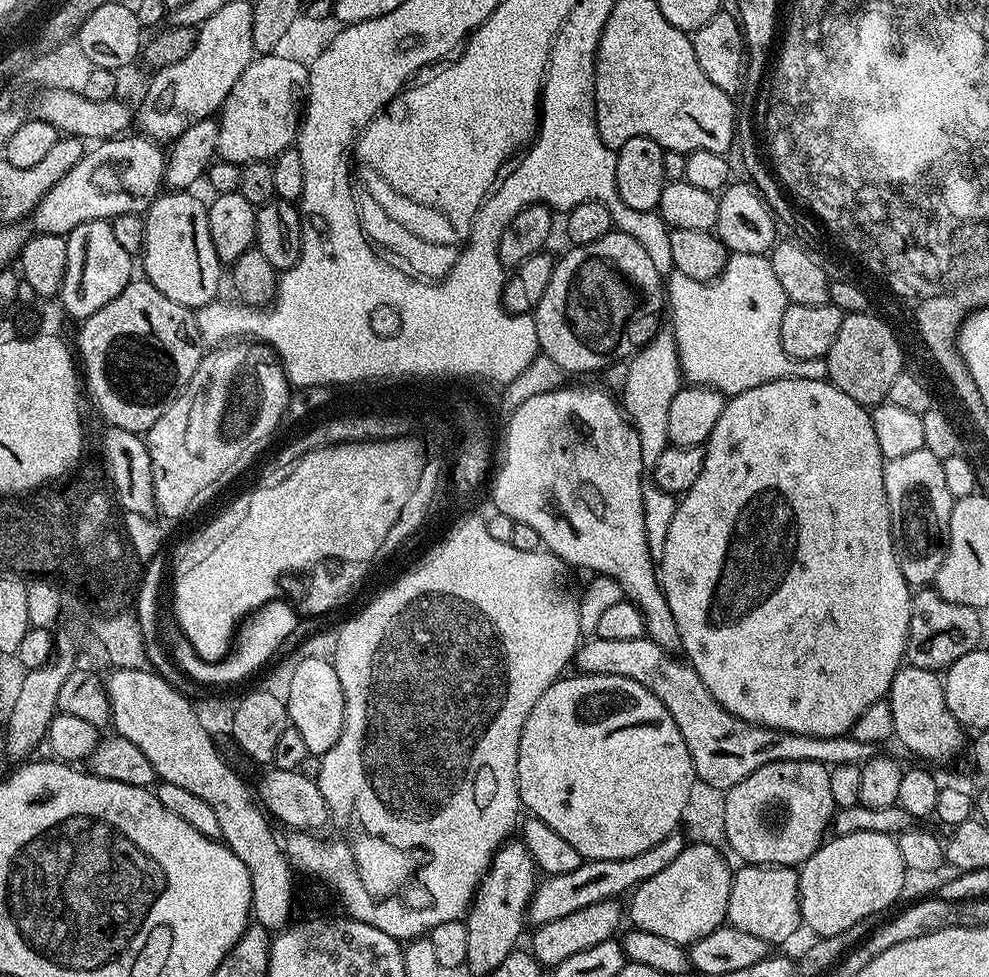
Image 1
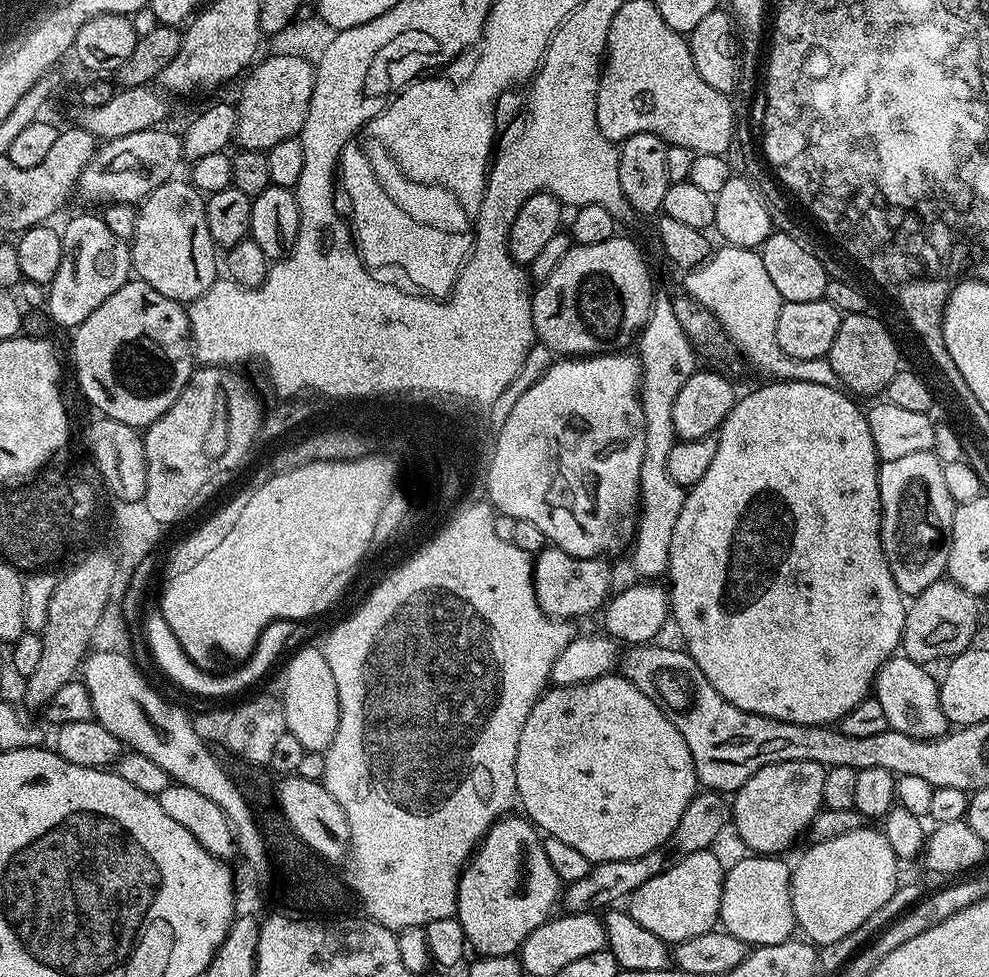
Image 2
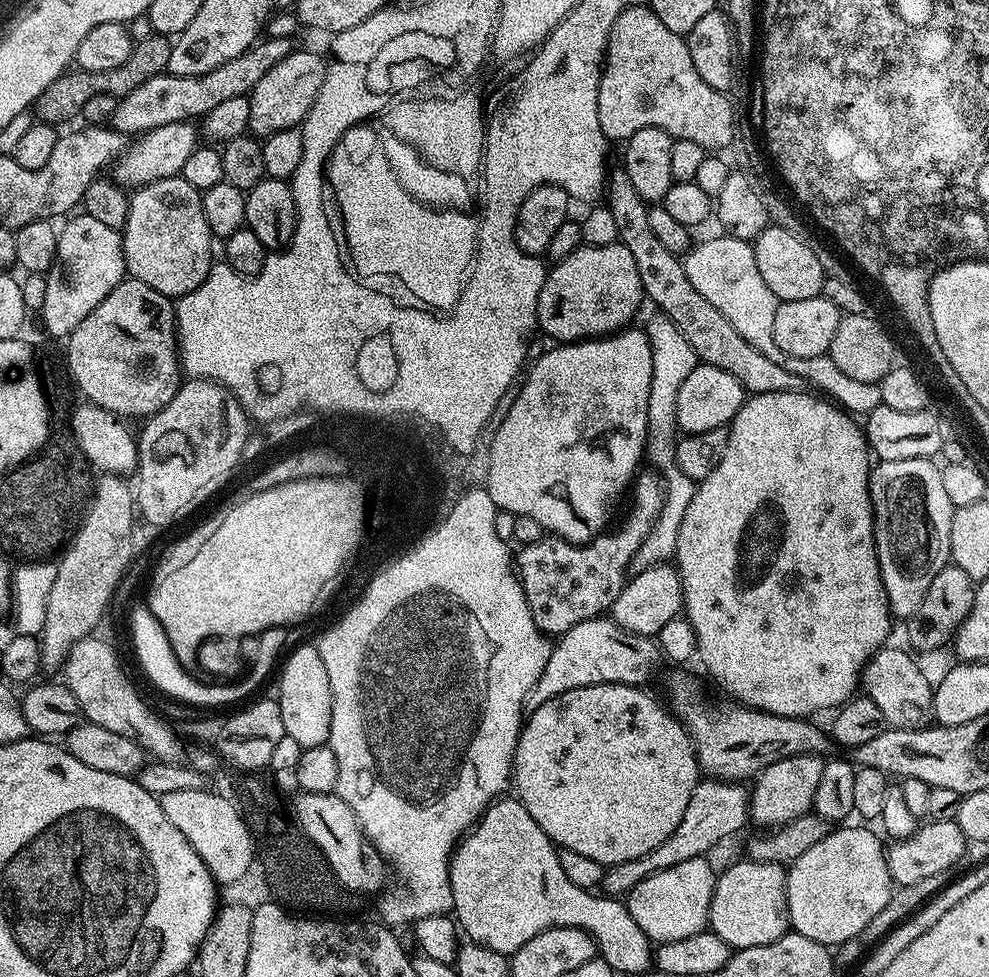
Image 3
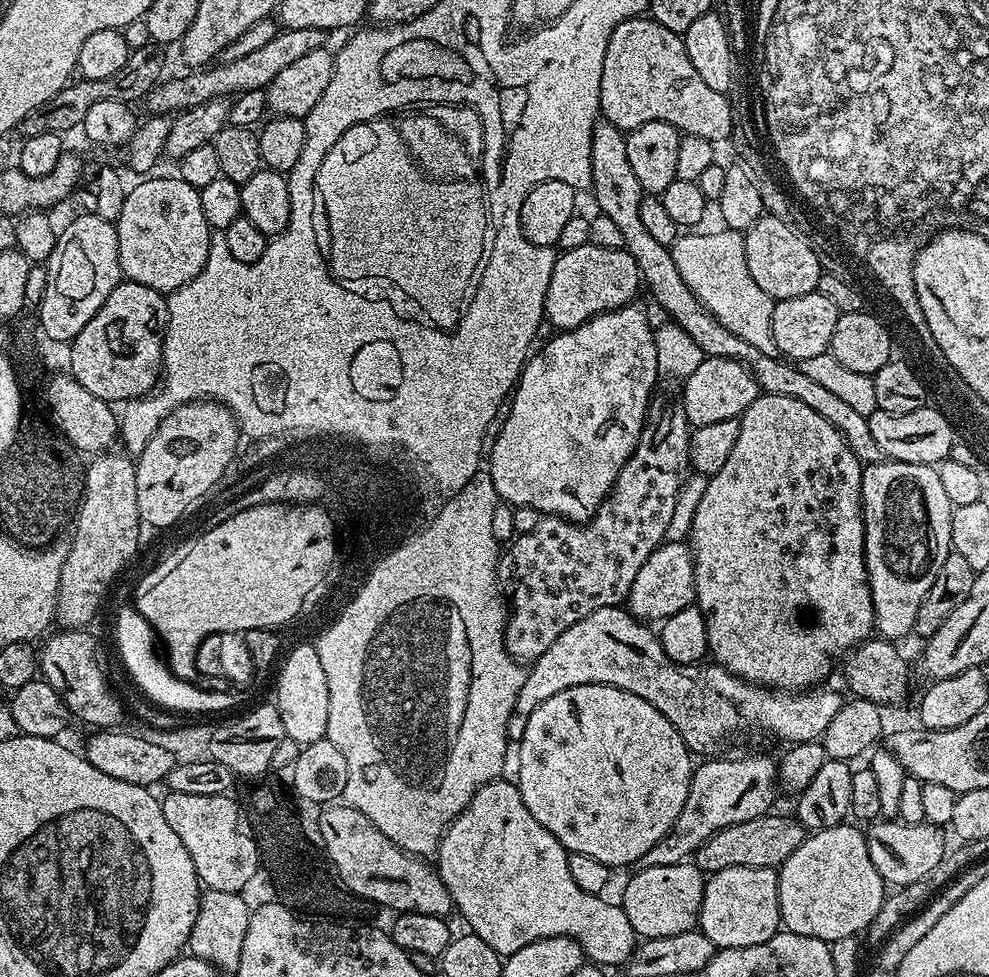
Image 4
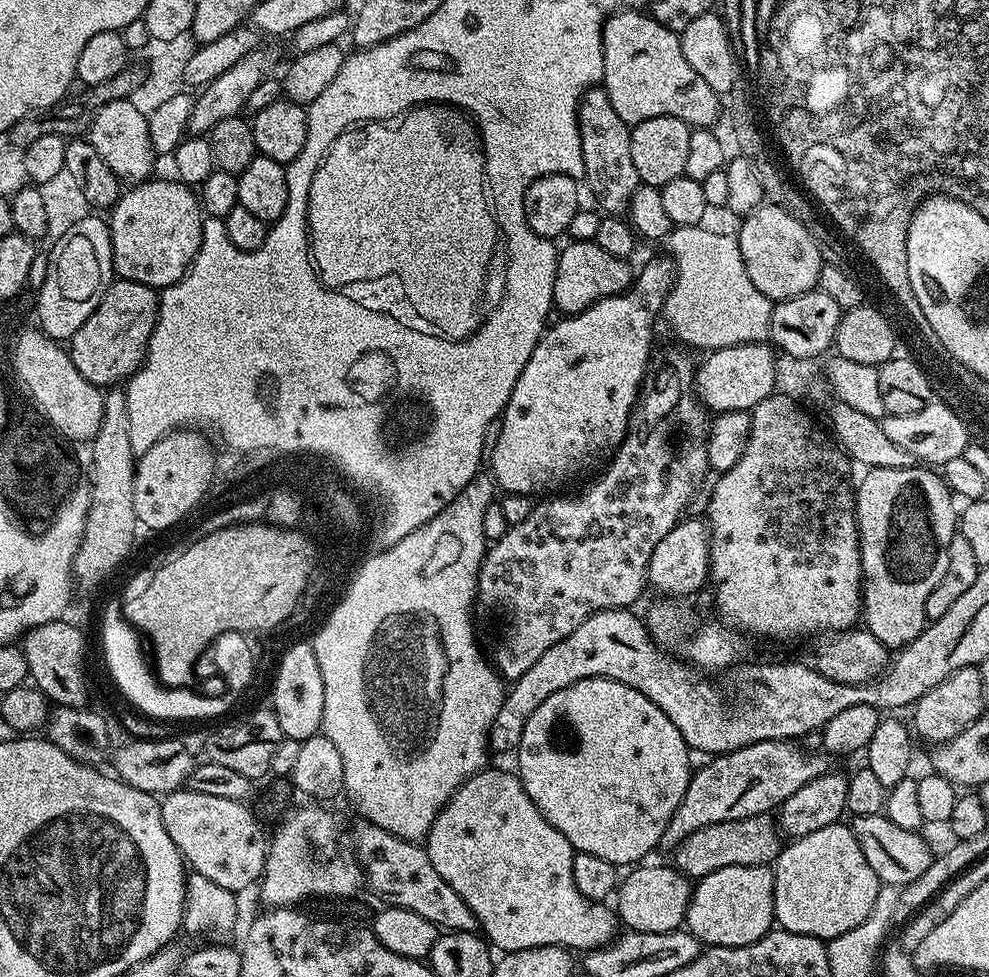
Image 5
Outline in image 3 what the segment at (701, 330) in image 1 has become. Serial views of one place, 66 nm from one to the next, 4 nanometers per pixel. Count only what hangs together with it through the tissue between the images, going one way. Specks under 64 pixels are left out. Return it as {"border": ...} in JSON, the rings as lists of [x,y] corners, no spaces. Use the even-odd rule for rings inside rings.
{"border":[[[727,234],[719,235],[713,240],[704,240],[701,244],[693,243],[682,257],[686,278],[694,282],[694,290],[698,290],[698,294],[702,294],[706,302],[718,306],[720,313],[732,322],[738,334],[742,334],[746,342],[762,350],[766,358],[778,362],[778,366],[790,370],[790,374],[798,374],[804,379],[805,385],[835,402],[845,412],[860,418],[867,417],[868,412],[880,404],[880,385],[850,378],[844,371],[838,370],[838,366],[834,366],[832,357],[827,354],[818,358],[794,358],[778,350],[774,342],[774,314],[778,301],[770,286],[766,286],[762,274],[758,274],[758,262],[754,262],[752,244]]]}

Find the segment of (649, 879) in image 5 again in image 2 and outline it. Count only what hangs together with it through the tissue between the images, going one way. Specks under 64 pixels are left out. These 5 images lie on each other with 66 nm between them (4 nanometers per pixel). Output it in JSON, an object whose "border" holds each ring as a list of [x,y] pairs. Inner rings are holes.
{"border":[[[715,851],[695,852],[682,862],[671,864],[658,878],[650,878],[650,882],[638,886],[626,901],[626,911],[632,915],[634,922],[642,926],[645,930],[650,930],[650,934],[658,934],[664,943],[669,946],[680,944],[690,938],[698,938],[698,934],[706,934],[717,927],[720,919],[720,903],[722,902],[722,886],[724,885],[725,865],[720,865],[720,860],[715,856]]]}

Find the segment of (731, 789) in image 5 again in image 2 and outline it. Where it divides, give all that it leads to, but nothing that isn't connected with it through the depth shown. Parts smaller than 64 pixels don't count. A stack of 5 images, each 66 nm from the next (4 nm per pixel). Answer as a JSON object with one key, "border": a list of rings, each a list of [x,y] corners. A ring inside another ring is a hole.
{"border":[[[711,790],[697,791],[693,796],[690,806],[686,806],[686,814],[682,814],[678,826],[674,826],[674,834],[666,838],[658,850],[650,850],[650,854],[642,854],[642,858],[622,858],[614,862],[602,862],[592,864],[589,873],[584,878],[569,883],[562,892],[562,904],[571,913],[583,912],[585,910],[607,909],[616,906],[619,902],[627,901],[638,886],[650,882],[650,878],[658,878],[658,874],[666,871],[671,864],[682,862],[695,852],[706,852],[713,847],[712,843],[720,836],[720,831],[730,824],[730,804],[721,793]],[[607,904],[612,904],[608,905]]]}

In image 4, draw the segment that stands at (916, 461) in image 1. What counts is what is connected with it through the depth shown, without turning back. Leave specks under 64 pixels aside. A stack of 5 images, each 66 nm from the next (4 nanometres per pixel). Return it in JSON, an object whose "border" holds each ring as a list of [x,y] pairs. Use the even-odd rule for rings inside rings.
{"border":[[[885,459],[875,464],[864,464],[862,474],[862,510],[864,511],[864,561],[868,571],[868,585],[874,606],[874,628],[885,640],[900,642],[916,626],[918,606],[926,598],[926,590],[934,586],[942,562],[952,551],[952,510],[954,505],[938,479],[931,464],[911,464],[901,460]]]}

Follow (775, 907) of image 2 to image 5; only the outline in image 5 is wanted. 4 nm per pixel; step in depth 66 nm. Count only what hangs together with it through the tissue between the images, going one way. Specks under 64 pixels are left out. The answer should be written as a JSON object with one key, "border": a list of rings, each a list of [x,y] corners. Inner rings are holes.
{"border":[[[726,866],[699,877],[688,904],[687,931],[704,946],[746,946],[774,928],[774,872],[771,867]]]}

